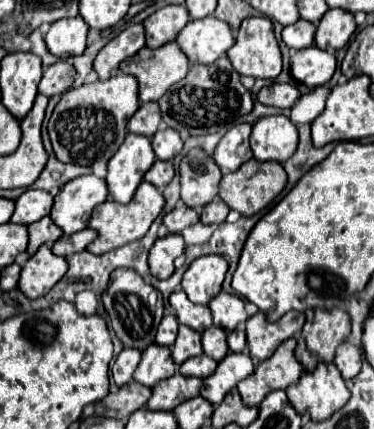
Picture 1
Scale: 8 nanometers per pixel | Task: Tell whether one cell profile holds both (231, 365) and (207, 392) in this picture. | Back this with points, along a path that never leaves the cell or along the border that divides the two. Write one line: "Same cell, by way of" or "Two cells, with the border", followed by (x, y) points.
Same cell, by way of (216, 385)

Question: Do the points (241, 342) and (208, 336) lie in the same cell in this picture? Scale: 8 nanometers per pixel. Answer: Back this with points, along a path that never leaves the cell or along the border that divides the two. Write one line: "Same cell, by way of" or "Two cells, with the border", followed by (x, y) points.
Two cells, with the border (228, 332), (227, 343), (230, 352)

